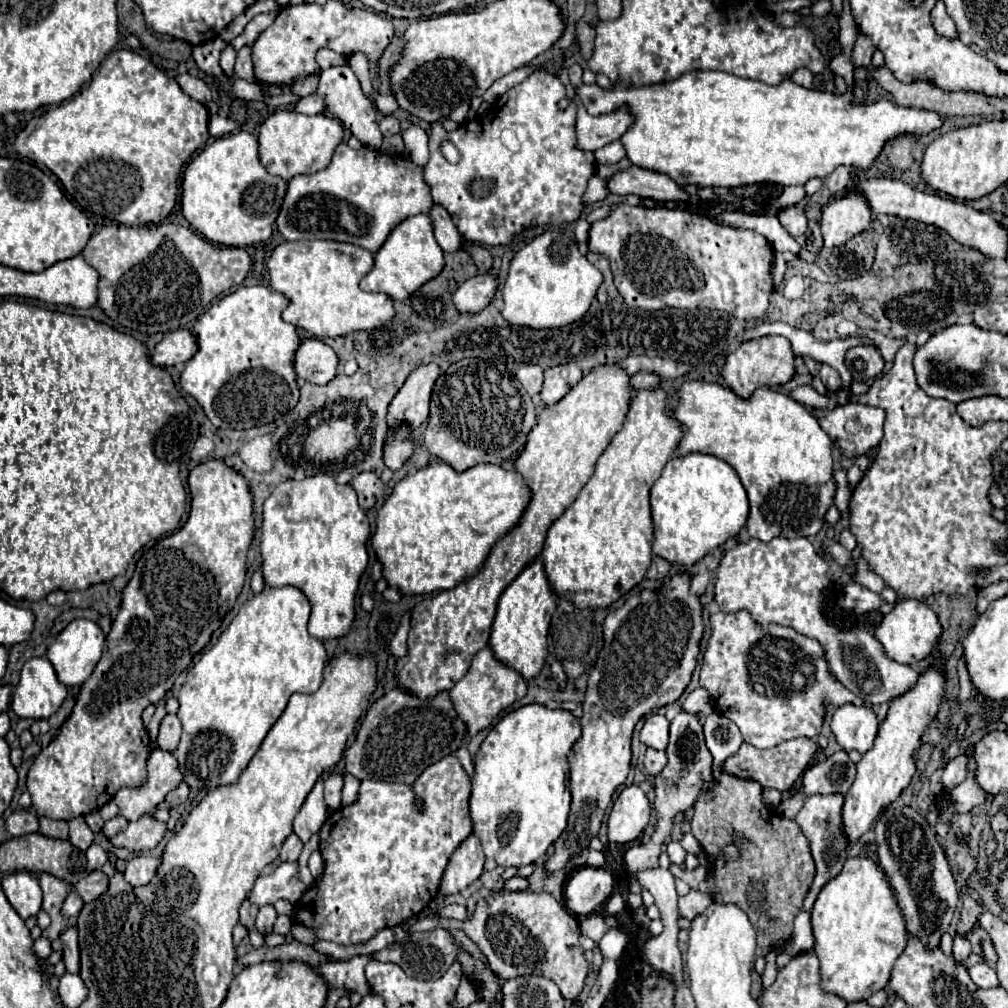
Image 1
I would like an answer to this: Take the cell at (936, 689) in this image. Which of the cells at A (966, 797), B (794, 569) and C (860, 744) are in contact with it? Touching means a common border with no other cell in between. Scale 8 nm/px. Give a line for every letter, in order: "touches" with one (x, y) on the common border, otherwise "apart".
A: apart
B: touches (908, 690)
C: touches (873, 741)

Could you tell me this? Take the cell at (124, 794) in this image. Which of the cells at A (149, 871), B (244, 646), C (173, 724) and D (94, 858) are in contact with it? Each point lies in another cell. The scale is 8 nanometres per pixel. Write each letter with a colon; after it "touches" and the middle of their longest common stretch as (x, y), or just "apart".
A: apart
B: touches (177, 765)
C: touches (163, 749)
D: apart

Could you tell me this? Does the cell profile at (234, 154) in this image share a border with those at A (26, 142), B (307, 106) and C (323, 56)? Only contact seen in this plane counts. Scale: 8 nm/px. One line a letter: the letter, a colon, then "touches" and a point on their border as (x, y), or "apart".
A: touches (194, 154)
B: apart
C: apart

